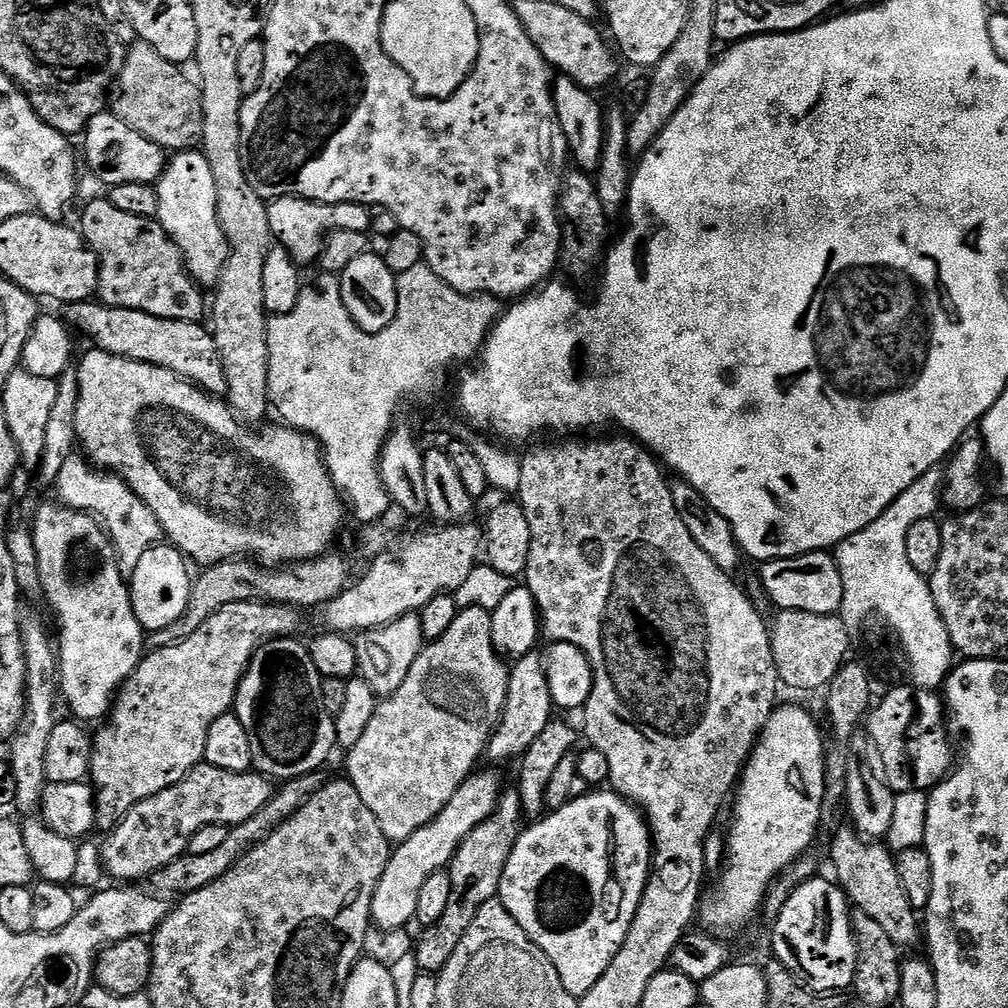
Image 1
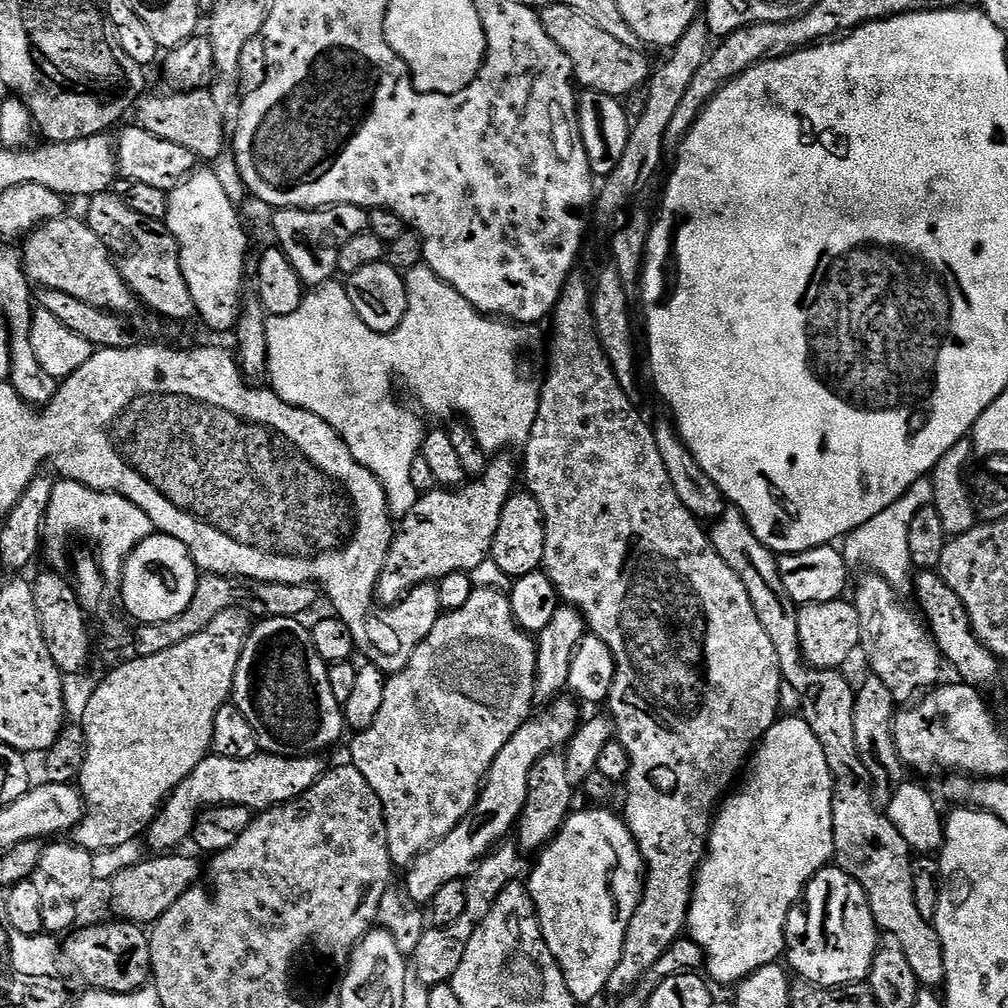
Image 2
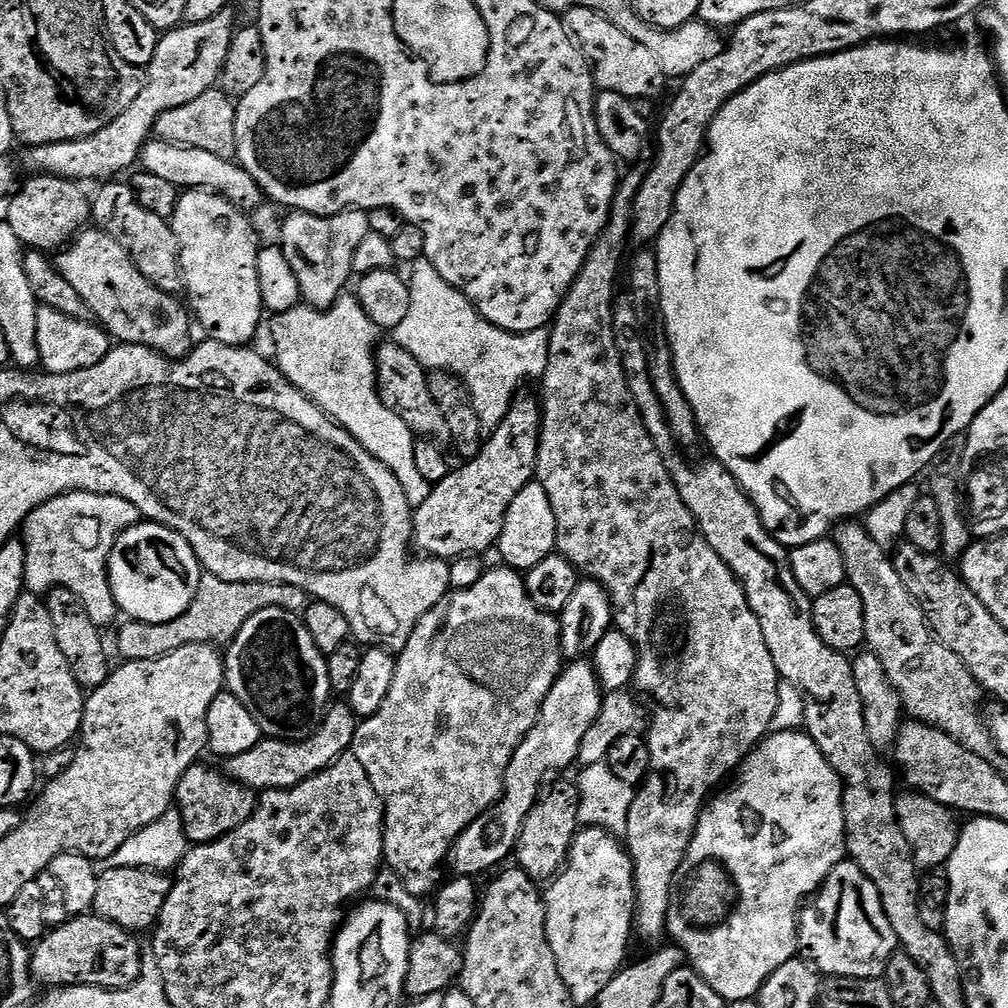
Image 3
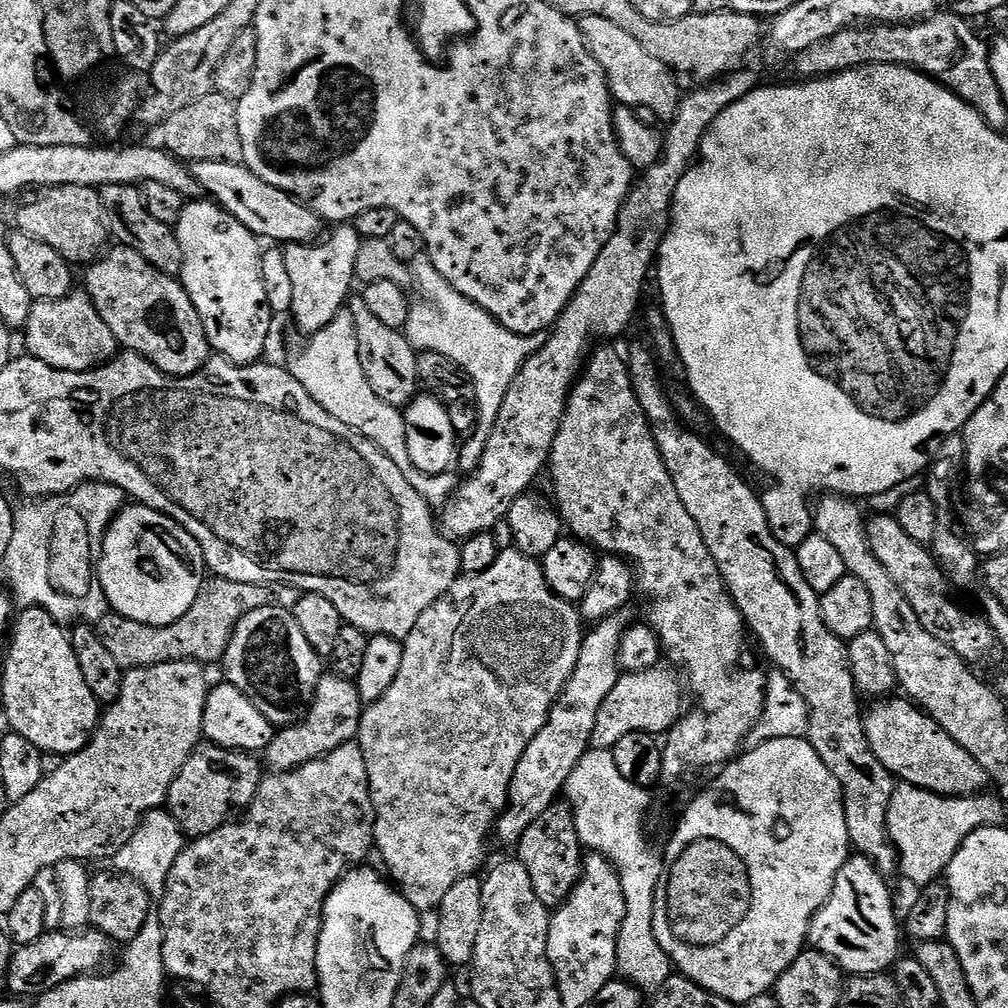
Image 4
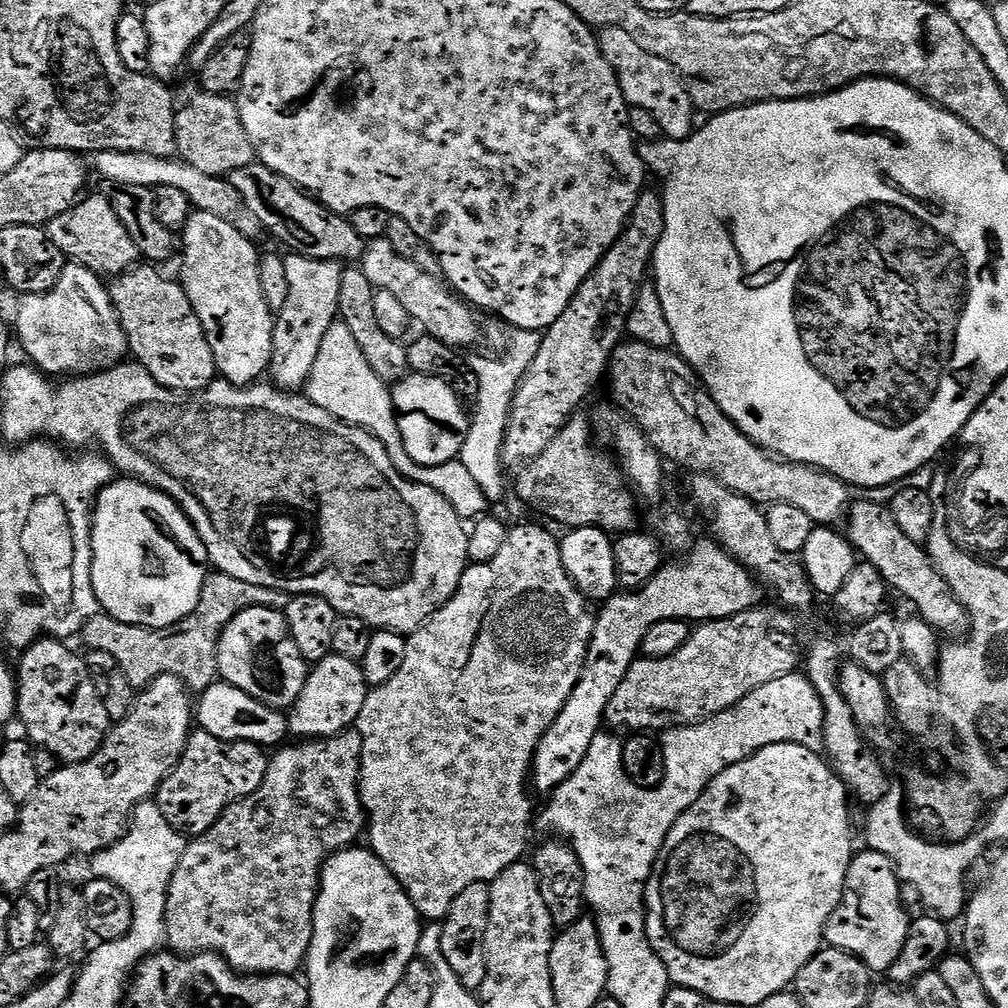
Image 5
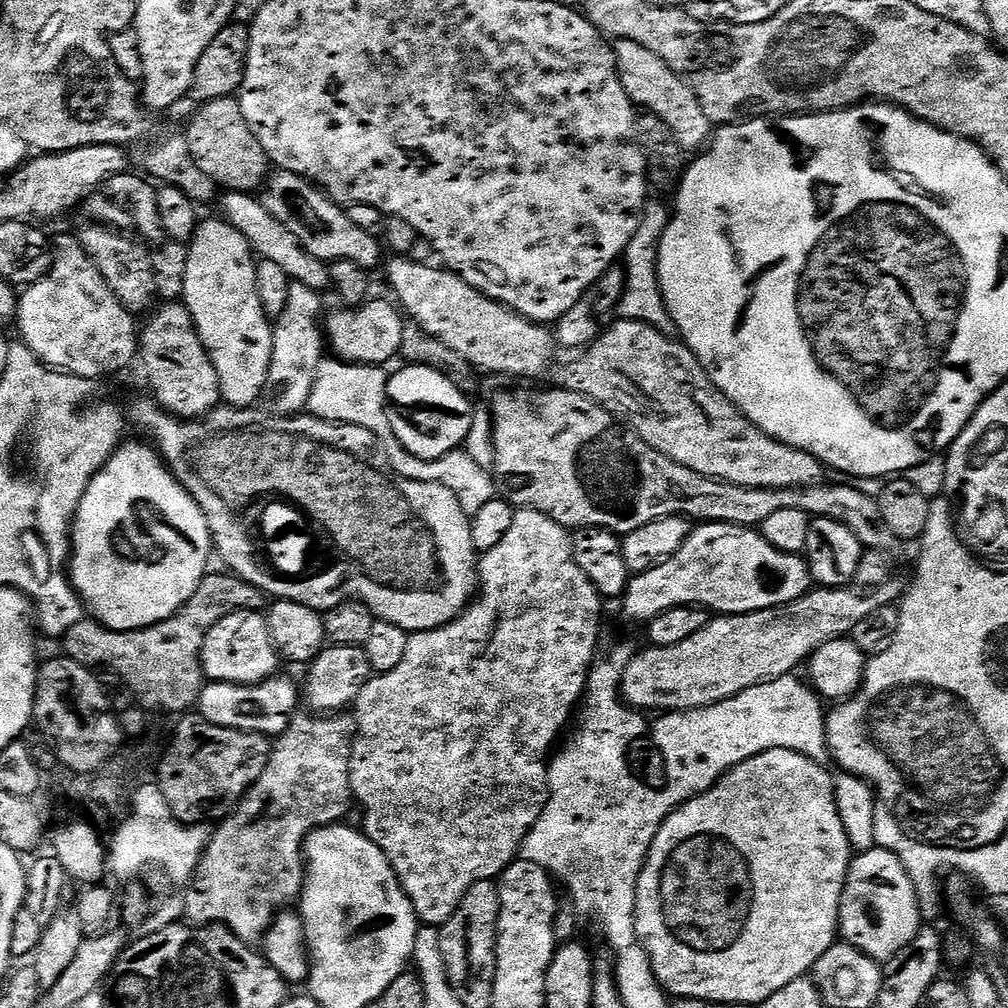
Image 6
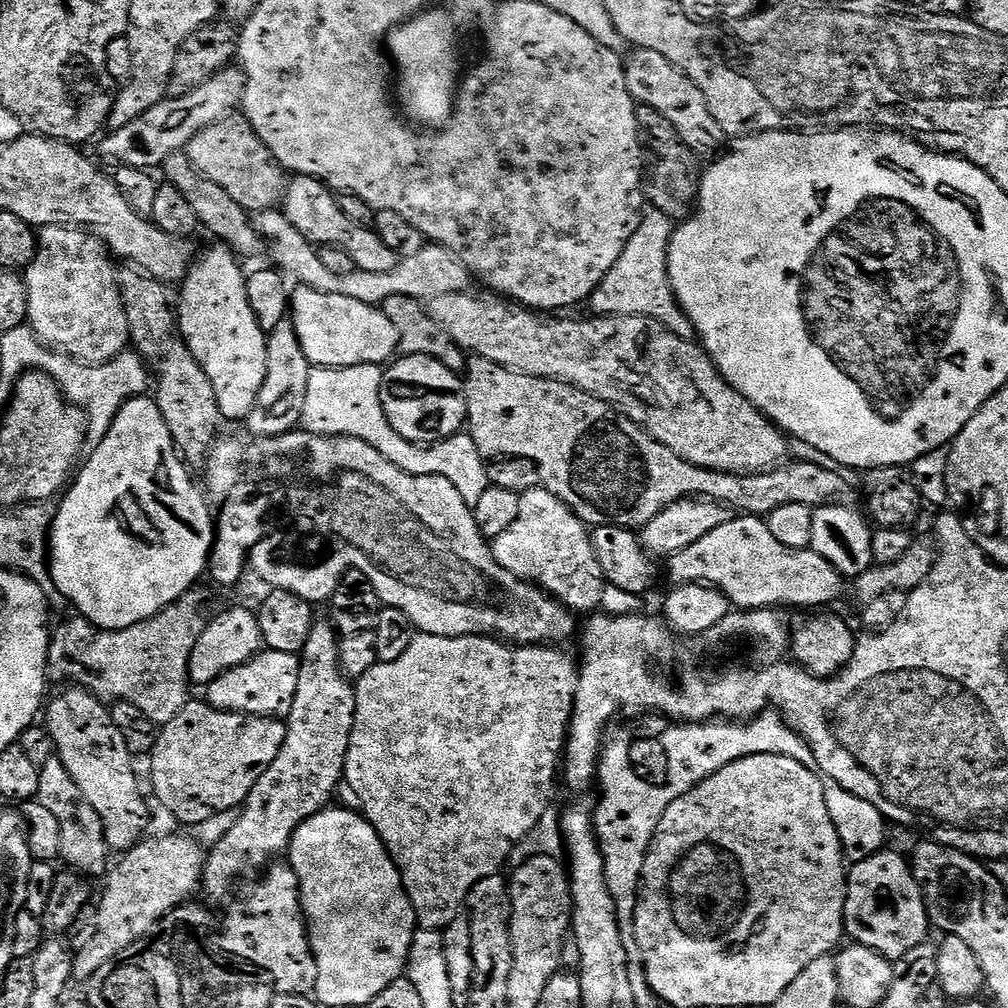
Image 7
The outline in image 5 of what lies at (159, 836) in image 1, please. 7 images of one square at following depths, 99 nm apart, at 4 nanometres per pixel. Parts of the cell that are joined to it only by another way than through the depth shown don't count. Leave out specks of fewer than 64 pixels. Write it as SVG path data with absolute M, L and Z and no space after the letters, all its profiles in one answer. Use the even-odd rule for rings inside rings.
M335 654L322 658L322 662L311 665L302 694L298 694L298 702L287 713L289 733L306 741L325 740L349 731L362 714L369 691L364 669L357 661Z

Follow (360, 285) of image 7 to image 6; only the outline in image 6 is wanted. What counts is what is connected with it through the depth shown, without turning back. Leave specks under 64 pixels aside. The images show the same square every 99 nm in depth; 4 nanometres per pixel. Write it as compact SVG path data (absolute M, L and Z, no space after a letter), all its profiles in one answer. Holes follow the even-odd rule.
M225 191L223 195L220 200L221 206L224 207L223 219L233 224L244 235L253 253L260 260L278 262L278 266L286 270L289 280L310 286L316 292L323 293L324 287L326 289L329 287L328 264L307 252L298 242L298 238L294 238L294 234L290 234L290 230L286 230L286 226L282 226L282 222L278 222L278 218L274 218L270 210L266 210L263 199L257 198L250 192Z

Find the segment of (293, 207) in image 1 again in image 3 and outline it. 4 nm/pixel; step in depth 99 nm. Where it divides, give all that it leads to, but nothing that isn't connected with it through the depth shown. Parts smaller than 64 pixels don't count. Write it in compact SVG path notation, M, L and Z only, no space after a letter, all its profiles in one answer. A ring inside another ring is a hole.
M349 210L339 212L337 216L315 216L309 212L293 211L284 220L284 225L280 228L279 243L286 254L286 262L290 262L290 270L298 274L298 286L303 303L310 308L329 308L340 296L345 295L348 279L353 279L352 262L354 260L354 250L358 250L358 245L362 243L362 238L366 238L370 232L370 222L367 211Z

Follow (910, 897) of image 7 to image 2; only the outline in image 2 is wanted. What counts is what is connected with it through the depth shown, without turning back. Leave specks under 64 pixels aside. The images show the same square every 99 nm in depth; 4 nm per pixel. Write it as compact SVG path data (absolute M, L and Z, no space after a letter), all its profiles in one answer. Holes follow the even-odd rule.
M829 866L812 877L812 881L804 887L800 903L790 910L784 943L786 964L799 979L809 980L811 984L820 984L824 988L858 984L867 981L872 969L878 951L876 936L878 937L876 919L866 890L862 890L862 886L850 874L846 874L838 867Z

